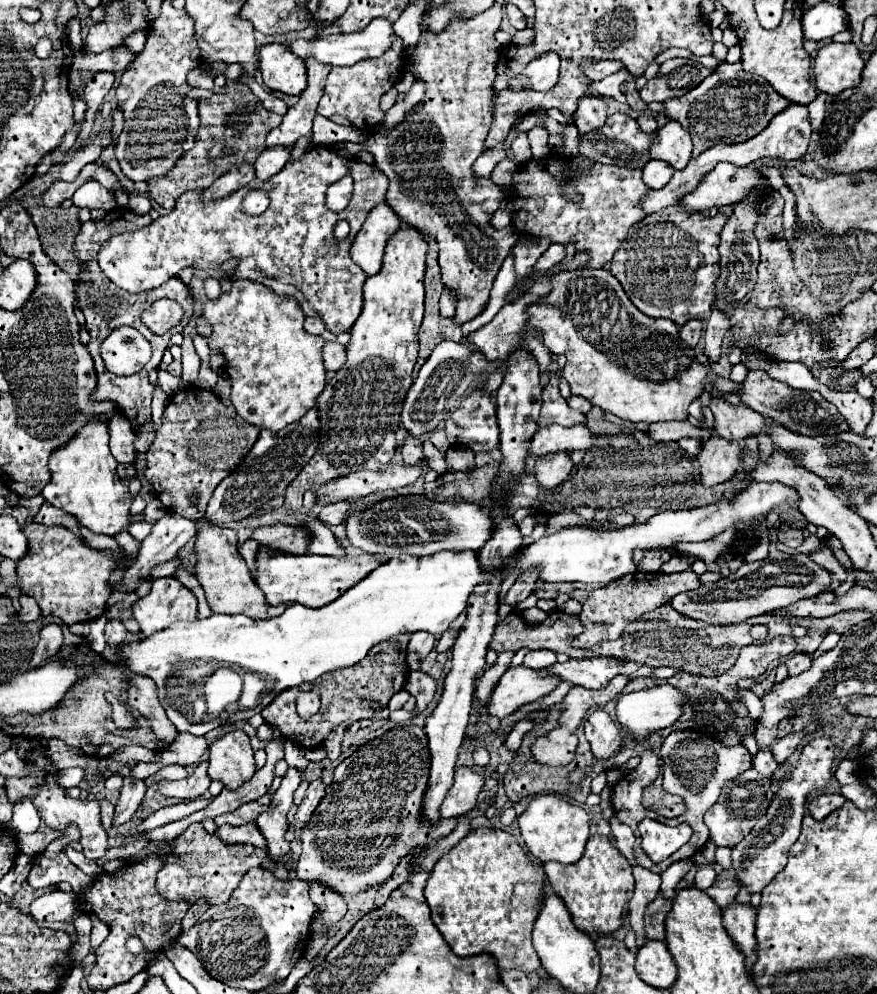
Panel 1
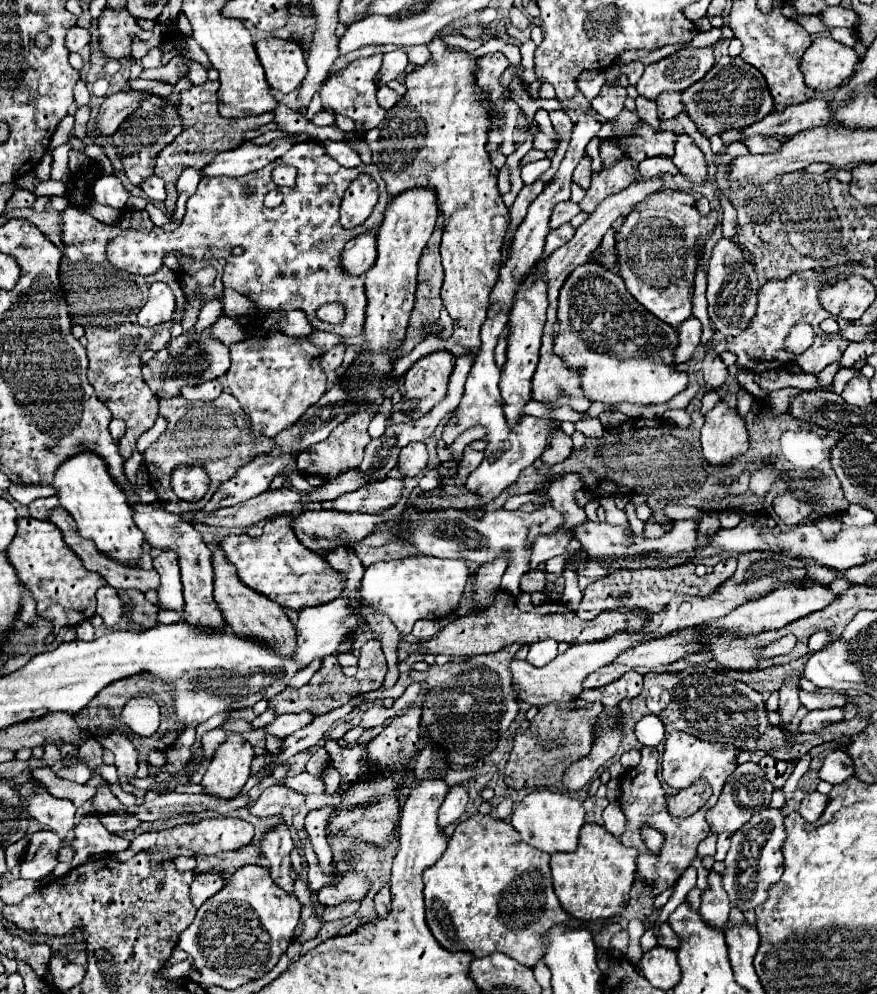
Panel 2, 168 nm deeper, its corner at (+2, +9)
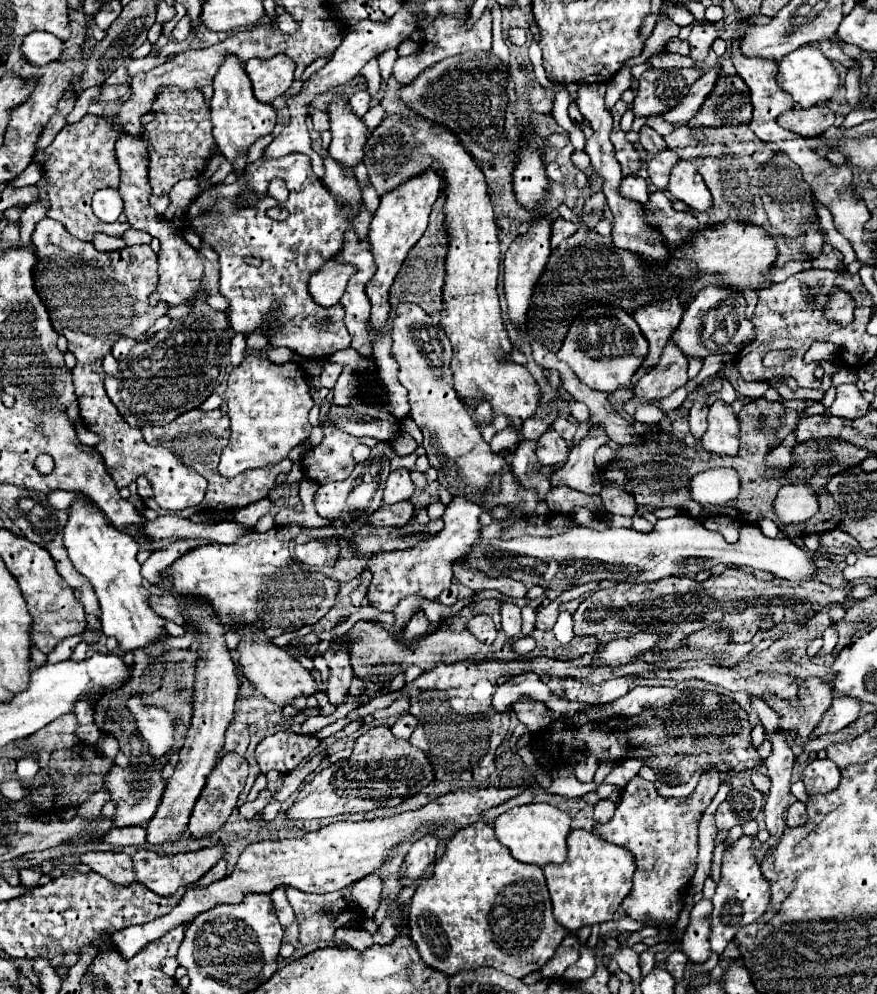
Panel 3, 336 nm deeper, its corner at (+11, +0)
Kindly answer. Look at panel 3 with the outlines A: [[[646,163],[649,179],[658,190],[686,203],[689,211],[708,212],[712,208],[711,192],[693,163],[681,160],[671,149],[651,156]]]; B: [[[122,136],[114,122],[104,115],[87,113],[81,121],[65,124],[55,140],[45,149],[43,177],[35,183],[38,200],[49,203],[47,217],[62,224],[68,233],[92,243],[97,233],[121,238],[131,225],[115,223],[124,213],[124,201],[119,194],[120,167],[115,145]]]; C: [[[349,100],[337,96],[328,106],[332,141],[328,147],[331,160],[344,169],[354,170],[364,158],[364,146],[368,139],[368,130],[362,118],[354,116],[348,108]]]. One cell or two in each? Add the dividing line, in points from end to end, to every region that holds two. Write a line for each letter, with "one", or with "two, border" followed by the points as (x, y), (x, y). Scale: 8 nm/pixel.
A: two, border (681, 161), (670, 171), (667, 192)
B: two, border (117, 190), (112, 187), (100, 188), (91, 197), (92, 212), (106, 223)
C: one

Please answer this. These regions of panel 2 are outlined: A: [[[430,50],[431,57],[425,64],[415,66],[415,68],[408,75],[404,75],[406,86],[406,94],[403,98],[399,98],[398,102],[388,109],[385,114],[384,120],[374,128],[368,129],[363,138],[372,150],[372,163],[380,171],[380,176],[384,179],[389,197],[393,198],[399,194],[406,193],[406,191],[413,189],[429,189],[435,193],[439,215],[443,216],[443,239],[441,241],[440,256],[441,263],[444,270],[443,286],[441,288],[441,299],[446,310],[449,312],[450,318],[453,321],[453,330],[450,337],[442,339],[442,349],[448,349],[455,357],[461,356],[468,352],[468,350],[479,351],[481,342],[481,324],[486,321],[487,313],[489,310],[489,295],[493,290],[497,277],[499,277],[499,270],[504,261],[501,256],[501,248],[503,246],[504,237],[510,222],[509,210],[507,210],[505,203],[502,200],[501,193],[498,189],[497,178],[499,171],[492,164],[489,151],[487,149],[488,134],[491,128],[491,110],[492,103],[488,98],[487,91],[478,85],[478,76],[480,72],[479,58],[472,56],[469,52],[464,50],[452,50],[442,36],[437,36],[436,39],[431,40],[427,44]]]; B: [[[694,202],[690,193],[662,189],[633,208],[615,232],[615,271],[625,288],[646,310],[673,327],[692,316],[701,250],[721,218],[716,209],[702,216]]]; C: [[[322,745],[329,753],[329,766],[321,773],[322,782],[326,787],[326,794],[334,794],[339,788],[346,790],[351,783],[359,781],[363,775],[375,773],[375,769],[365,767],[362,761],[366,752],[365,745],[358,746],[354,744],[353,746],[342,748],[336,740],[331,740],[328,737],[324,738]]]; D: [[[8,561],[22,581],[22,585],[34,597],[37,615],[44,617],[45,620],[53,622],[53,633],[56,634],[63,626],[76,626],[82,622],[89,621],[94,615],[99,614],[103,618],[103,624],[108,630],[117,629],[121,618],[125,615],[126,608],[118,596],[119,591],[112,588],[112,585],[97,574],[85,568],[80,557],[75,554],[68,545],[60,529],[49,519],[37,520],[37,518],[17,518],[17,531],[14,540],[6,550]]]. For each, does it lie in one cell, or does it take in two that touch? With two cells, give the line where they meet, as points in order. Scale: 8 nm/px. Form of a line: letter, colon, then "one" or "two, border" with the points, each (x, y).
A: one
B: one
C: two, border (329, 765), (332, 764), (338, 768), (340, 787)
D: two, border (106, 584), (102, 585), (95, 592), (97, 612)

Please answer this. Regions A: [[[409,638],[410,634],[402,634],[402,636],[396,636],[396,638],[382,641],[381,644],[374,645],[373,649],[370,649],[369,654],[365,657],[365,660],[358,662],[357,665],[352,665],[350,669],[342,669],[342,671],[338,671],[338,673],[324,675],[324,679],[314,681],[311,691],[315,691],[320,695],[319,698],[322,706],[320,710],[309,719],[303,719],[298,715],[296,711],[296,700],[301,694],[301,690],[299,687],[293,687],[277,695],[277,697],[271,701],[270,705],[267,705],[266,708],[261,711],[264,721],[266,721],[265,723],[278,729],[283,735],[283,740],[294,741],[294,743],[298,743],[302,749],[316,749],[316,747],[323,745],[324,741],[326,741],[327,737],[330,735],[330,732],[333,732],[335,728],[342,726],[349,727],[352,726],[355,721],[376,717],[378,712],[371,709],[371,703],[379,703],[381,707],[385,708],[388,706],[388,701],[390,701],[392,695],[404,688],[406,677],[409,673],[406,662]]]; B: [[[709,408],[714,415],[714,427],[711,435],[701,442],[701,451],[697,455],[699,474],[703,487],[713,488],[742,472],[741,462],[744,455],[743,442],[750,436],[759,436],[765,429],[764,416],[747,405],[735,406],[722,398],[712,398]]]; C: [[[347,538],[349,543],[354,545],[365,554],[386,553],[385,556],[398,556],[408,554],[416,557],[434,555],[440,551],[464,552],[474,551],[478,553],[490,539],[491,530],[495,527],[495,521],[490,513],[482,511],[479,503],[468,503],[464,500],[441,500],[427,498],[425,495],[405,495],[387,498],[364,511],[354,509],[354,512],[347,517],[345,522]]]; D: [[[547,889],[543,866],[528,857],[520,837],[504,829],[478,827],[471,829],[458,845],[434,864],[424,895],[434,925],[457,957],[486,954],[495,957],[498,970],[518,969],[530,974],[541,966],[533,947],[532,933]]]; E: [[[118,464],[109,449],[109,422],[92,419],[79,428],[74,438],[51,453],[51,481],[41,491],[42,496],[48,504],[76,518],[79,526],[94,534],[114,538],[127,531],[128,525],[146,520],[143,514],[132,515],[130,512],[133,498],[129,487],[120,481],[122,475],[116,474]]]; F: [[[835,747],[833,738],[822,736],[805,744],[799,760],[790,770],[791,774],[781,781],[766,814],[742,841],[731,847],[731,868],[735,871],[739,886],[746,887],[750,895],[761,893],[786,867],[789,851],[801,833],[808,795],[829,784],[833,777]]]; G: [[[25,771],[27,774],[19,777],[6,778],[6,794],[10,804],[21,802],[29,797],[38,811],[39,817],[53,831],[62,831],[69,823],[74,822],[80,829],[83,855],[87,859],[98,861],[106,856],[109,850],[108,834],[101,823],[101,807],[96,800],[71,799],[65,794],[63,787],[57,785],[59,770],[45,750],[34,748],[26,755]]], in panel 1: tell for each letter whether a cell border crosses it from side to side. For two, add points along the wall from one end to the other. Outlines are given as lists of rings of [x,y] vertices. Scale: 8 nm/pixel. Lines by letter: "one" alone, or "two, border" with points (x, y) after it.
A: one
B: two, border (712, 431), (715, 431), (727, 440), (738, 440), (741, 443)
C: one
D: one
E: one
F: one
G: one

